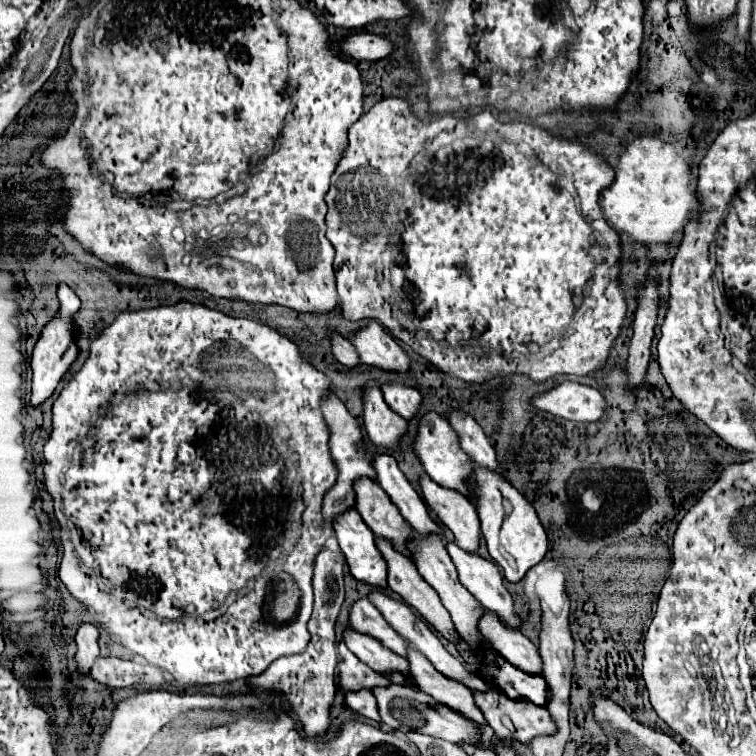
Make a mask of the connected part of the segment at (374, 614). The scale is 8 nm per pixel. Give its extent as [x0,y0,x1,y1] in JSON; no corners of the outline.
[349,598,407,656]

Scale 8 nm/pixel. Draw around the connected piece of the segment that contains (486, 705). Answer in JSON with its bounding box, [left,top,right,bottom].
[473,690,555,744]

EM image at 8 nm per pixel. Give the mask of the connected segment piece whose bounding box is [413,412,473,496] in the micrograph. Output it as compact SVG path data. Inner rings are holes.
M427 412L419 424L417 424L417 434L415 434L415 440L413 440L413 450L417 454L417 458L421 460L425 472L441 486L445 488L453 488L453 490L459 490L461 494L469 494L467 492L467 478L471 474L471 458L459 448L457 444L457 434L451 430L449 422L439 416L437 412Z

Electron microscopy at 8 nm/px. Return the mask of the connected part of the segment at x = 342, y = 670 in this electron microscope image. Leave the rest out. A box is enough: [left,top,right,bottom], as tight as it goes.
[337,642,389,690]

